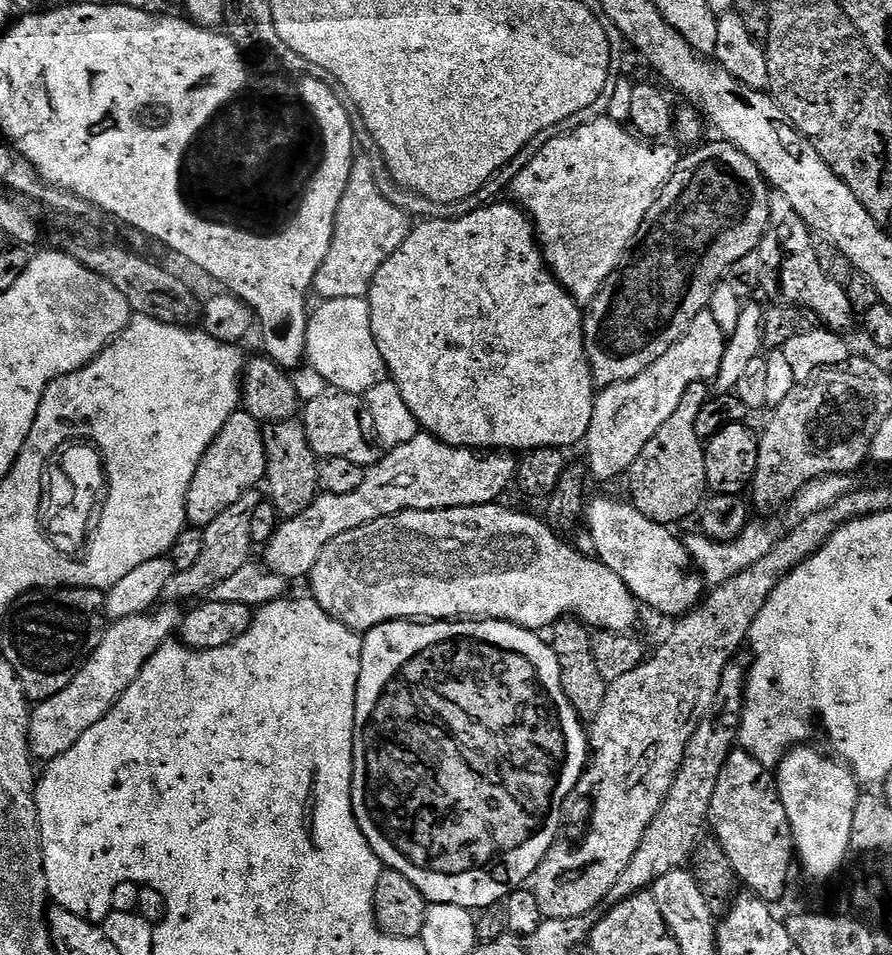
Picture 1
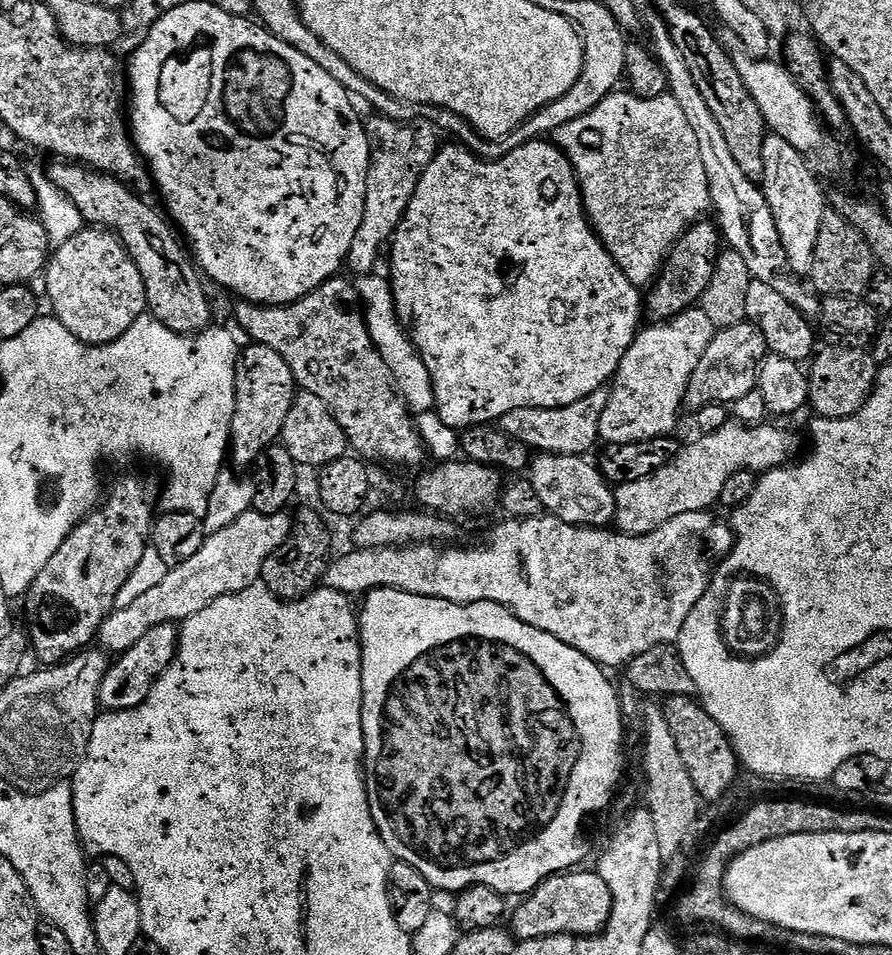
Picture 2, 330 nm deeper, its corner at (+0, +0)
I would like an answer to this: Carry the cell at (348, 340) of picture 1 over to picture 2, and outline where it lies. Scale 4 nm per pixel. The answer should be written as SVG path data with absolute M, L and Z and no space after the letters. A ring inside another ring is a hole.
M369 274L356 276L354 283L360 303L364 305L364 314L368 318L368 329L373 342L378 346L382 358L386 358L386 366L390 366L390 374L394 374L396 389L404 397L404 401L413 413L430 412L435 409L434 382L430 378L430 370L420 356L419 349L412 337L408 335L407 327L402 323L401 313L396 307L396 298L392 293L392 282L387 275Z

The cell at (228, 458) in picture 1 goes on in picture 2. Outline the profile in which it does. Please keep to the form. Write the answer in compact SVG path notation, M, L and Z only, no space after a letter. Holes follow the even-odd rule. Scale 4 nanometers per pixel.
M255 342L247 346L236 368L236 413L232 419L230 452L238 463L255 465L260 455L280 440L280 431L286 426L286 416L298 395L298 385L278 350Z

